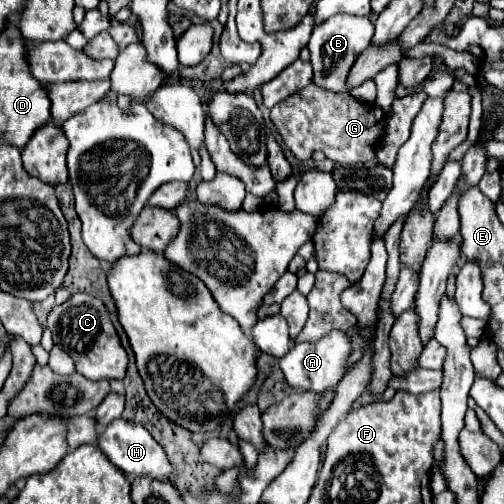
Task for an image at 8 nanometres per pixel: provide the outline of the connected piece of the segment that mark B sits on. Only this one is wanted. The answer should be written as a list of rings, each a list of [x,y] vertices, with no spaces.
[[[336,14],[324,20],[324,24],[318,24],[312,32],[312,38],[308,42],[310,48],[310,62],[314,68],[314,82],[326,90],[332,92],[346,92],[344,80],[348,76],[350,66],[354,64],[356,56],[370,46],[374,34],[374,24],[368,16],[348,16],[348,14]]]

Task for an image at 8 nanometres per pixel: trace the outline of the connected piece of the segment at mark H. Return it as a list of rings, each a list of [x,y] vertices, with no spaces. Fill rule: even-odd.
[[[114,420],[100,436],[98,440],[100,450],[108,456],[108,460],[120,468],[124,474],[132,474],[132,476],[150,476],[154,480],[170,480],[172,472],[174,472],[174,464],[168,460],[164,448],[150,436],[150,432],[132,422],[132,420]]]

